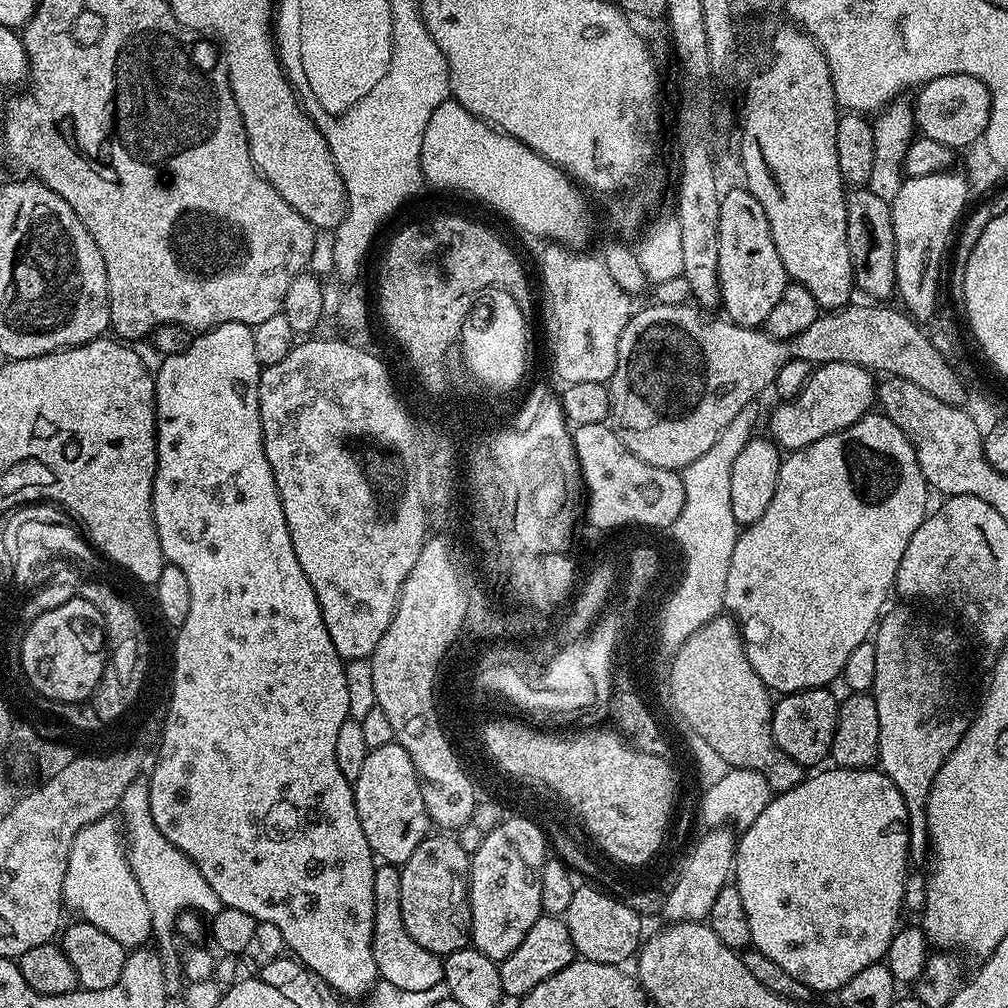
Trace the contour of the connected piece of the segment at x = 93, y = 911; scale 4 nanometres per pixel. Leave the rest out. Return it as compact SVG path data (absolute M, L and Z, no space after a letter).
M115 815L104 816L98 822L86 826L74 838L72 857L68 859L68 878L66 881L66 904L77 912L77 917L87 923L98 926L98 930L106 930L114 942L118 942L125 950L147 945L152 936L150 922L150 906L146 906L146 898L142 898L142 886L138 886L138 878L134 878L134 870L130 870L126 837L121 821Z

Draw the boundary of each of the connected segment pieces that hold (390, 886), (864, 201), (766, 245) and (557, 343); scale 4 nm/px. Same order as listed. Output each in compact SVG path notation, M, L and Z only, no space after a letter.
M381 863L374 874L374 938L372 953L380 980L398 986L398 990L430 990L444 979L444 962L426 946L418 946L402 922L402 878L395 864Z
M856 186L845 195L846 242L850 246L850 262L857 289L865 292L872 302L888 302L896 296L894 266L894 222L889 201L878 198L867 186Z
M747 187L732 188L728 193L726 191L720 197L720 213L718 214L718 282L720 283L720 304L722 312L732 323L742 326L743 328L760 328L767 325L770 310L774 310L774 305L778 303L778 298L782 298L782 294L789 286L788 272L782 266L782 258L778 258L778 246L774 246L774 238L770 234L770 222L766 222L766 210L762 206L762 202L758 202L758 198L754 198L754 194L750 194Z
M549 243L540 256L540 276L544 279L544 288L548 291L548 308L552 311L552 364L565 385L578 382L598 382L607 385L618 366L618 342L622 330L634 314L633 297L629 296L614 277L606 270L603 259L596 256L580 256L579 251L563 244Z

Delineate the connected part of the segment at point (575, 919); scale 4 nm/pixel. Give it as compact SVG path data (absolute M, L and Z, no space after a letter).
M576 887L574 898L570 898L570 906L564 911L562 919L568 925L573 946L583 959L624 966L640 951L642 917L616 896L604 892L596 888Z

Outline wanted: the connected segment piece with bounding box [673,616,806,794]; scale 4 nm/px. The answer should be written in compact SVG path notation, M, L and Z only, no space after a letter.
M732 619L717 620L698 629L673 673L676 702L688 720L716 746L717 752L732 760L733 768L741 765L761 767L773 793L779 794L798 786L806 778L806 768L790 758L774 742L772 733L773 693L750 666L744 649L740 626Z

